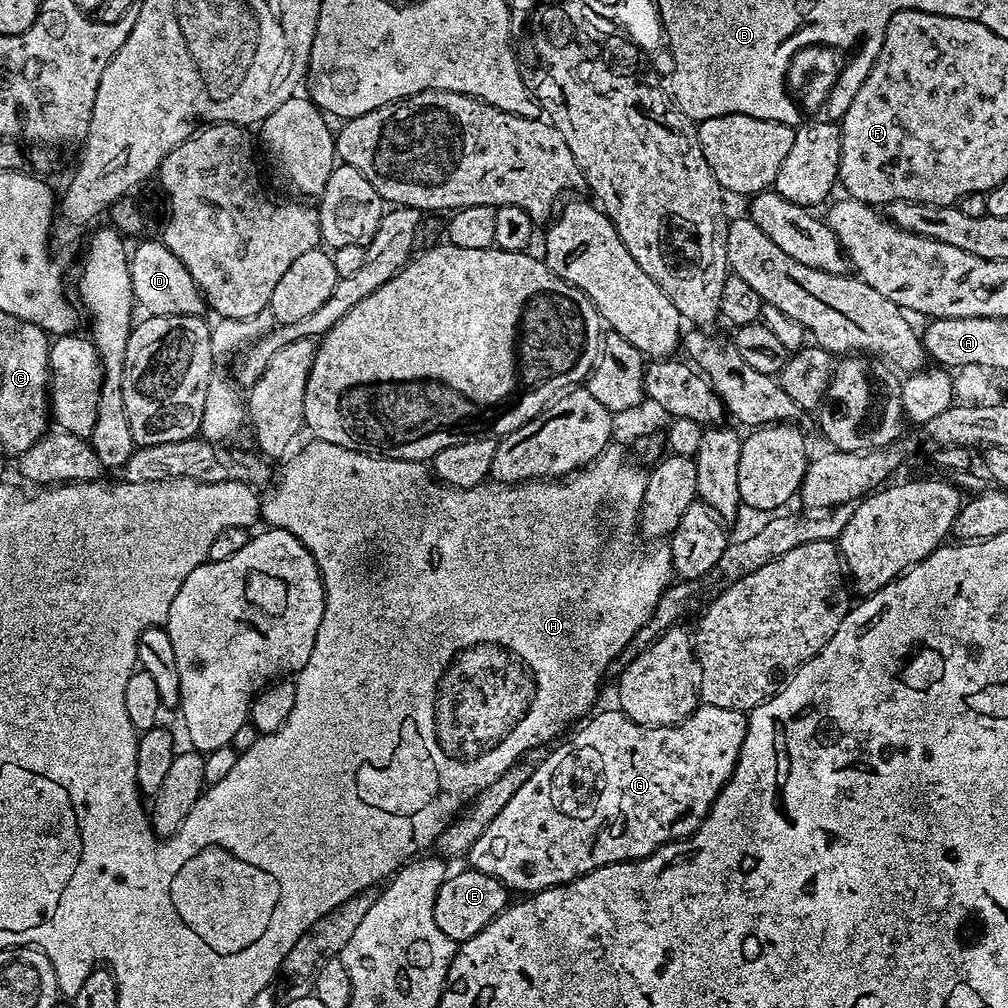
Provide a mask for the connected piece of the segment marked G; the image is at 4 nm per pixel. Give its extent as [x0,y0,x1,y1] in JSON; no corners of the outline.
[467,703,748,894]

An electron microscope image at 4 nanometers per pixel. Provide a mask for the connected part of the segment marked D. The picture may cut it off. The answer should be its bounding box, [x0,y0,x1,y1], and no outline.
[128,239,206,316]

